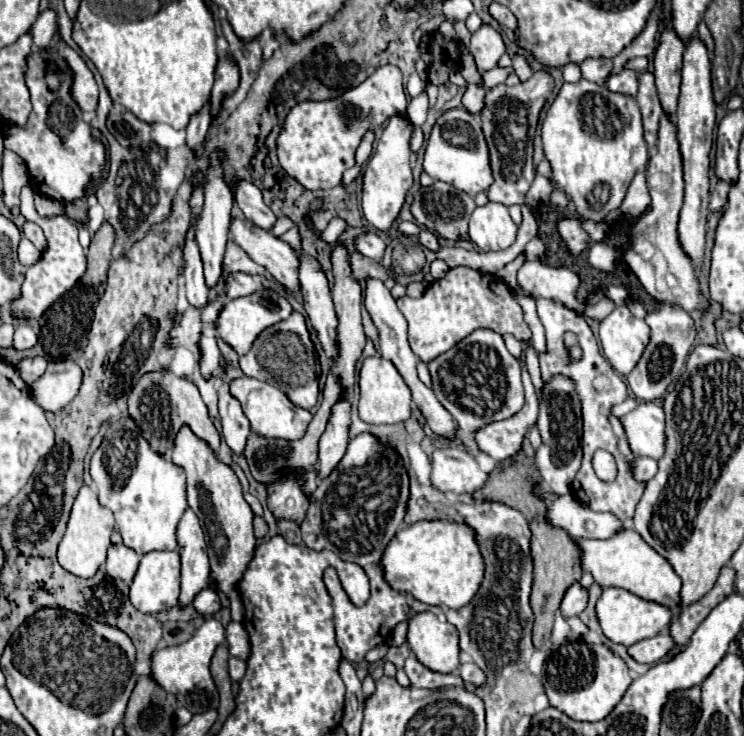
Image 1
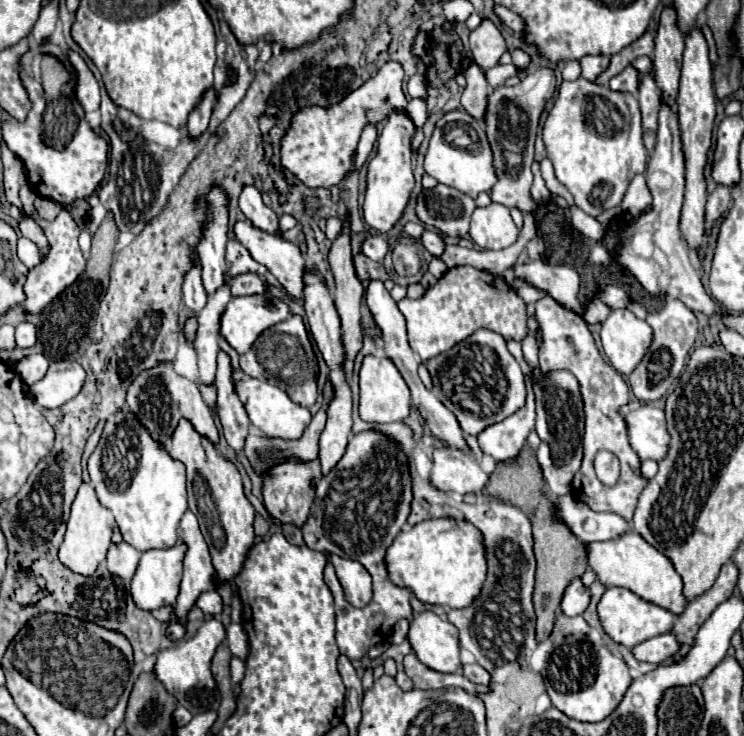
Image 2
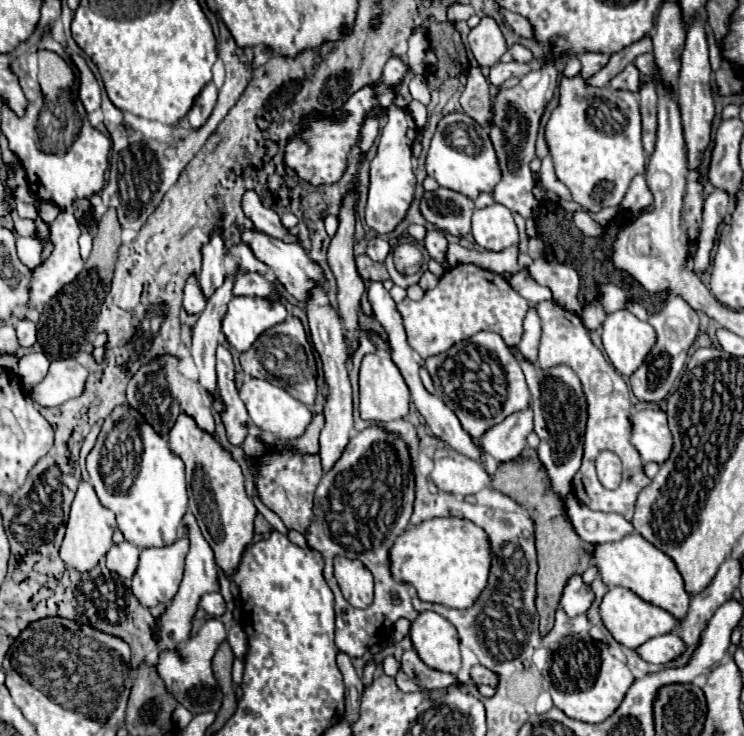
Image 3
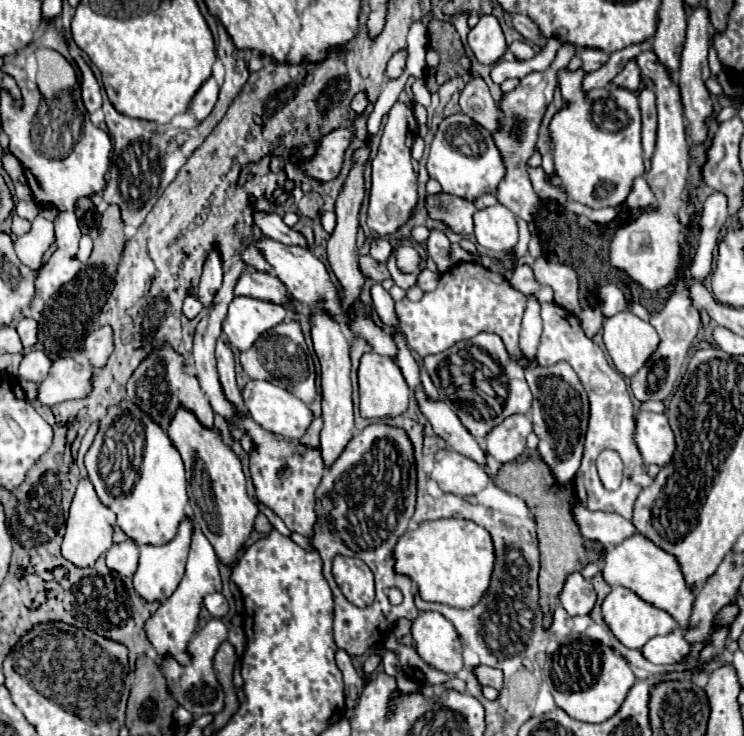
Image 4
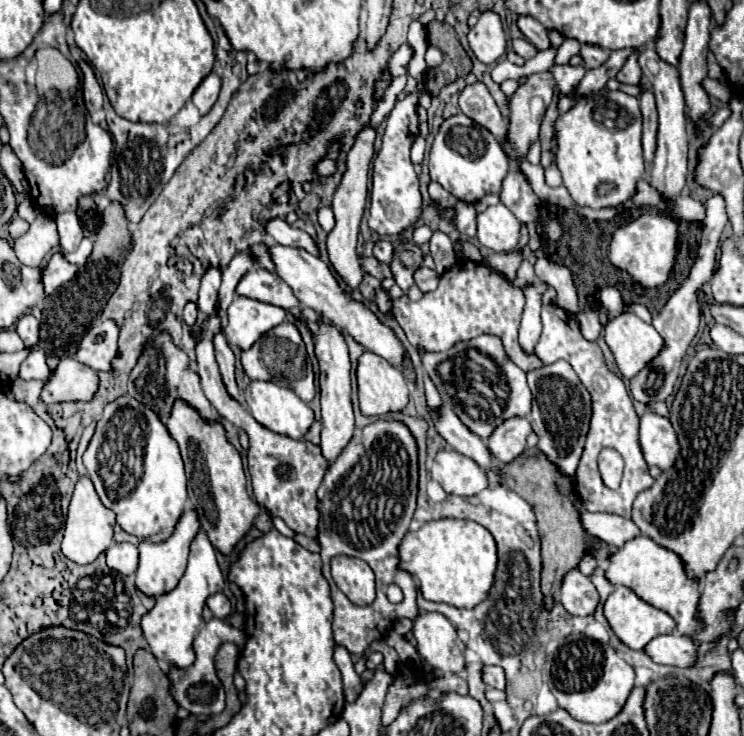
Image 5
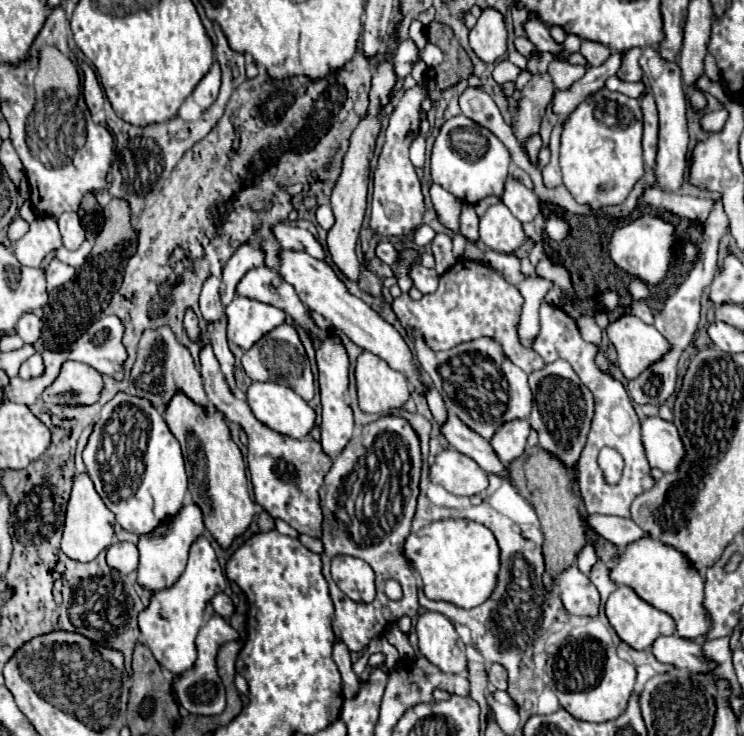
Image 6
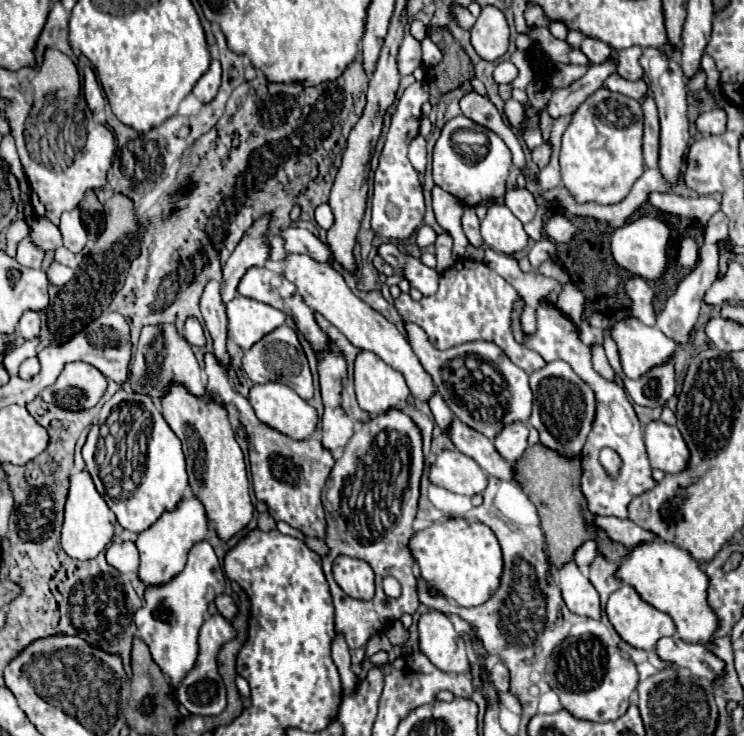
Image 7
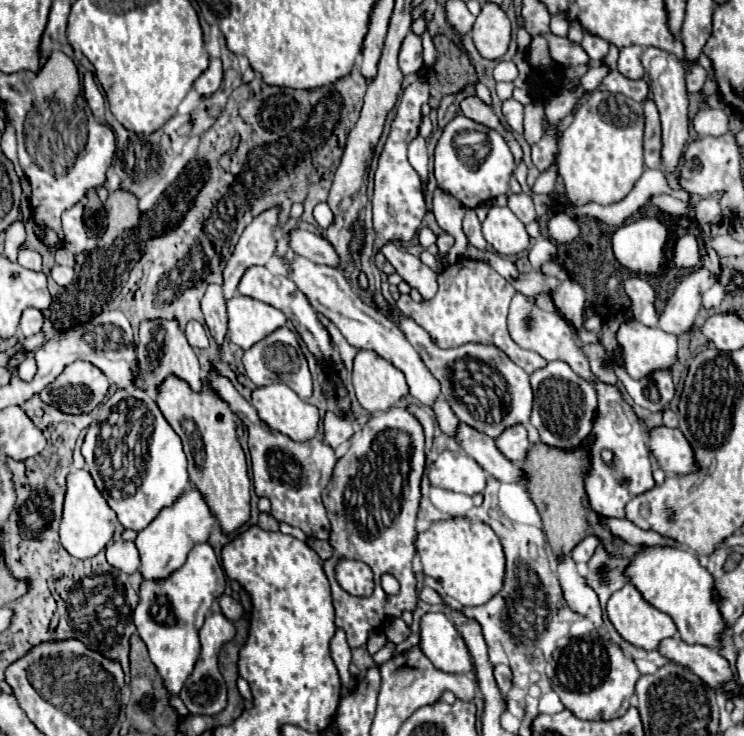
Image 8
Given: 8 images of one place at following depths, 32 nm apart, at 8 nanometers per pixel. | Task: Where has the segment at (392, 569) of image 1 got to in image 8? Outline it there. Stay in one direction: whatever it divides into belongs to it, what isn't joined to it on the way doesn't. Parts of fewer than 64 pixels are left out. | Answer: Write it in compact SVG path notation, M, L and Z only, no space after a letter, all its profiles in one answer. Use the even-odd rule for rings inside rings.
M468 518L434 522L426 532L416 536L414 548L420 556L424 576L438 582L440 592L462 606L480 606L500 592L504 580L504 552L498 536L484 522Z

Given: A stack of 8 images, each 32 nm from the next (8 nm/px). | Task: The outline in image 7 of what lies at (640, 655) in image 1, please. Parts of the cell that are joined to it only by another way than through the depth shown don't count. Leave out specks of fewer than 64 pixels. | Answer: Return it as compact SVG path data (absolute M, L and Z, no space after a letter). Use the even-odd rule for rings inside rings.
M678 636L660 638L656 642L654 652L658 654L660 660L674 664L678 668L688 668L694 676L704 678L708 682L716 680L724 668L722 660L718 660L704 644L684 642Z

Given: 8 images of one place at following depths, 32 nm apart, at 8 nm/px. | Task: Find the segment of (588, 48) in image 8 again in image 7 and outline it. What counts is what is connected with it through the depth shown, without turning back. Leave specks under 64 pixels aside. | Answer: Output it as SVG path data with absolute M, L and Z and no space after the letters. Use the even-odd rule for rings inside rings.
M584 38L580 50L586 54L586 58L590 60L590 64L602 64L602 62L606 62L608 56L610 56L608 44L604 44L604 42L600 42L600 40L588 40L588 38Z

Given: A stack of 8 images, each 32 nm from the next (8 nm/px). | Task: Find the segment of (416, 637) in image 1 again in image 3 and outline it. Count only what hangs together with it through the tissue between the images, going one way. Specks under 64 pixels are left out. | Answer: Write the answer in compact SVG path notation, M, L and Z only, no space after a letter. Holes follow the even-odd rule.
M422 612L410 626L410 640L420 660L440 672L458 674L460 644L456 628L436 612Z

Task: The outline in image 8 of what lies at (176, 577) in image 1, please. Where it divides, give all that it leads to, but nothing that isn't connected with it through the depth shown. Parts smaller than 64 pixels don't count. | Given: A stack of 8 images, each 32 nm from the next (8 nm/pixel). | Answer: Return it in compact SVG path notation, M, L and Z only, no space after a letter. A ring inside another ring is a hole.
M194 488L188 494L180 496L180 500L176 500L172 508L164 508L164 512L160 512L160 516L148 528L140 530L136 538L136 548L142 560L142 566L140 566L142 578L144 580L170 578L176 570L184 566L192 546L208 540L208 534L214 522L216 518L212 518L212 514L208 512L208 506L204 504L204 500L200 500L200 494Z

